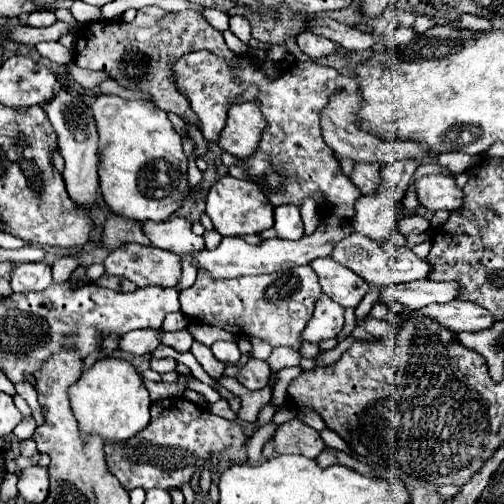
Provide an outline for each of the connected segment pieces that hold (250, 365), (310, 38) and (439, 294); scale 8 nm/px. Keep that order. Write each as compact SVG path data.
M250 358L244 366L242 372L238 376L238 380L248 388L248 390L255 391L264 388L272 374L270 364L266 360L258 360L258 358Z
M302 32L302 34L296 38L296 42L298 42L298 48L300 48L306 56L310 56L310 58L314 58L314 60L316 60L316 58L324 58L324 56L340 50L340 46L334 44L332 40L322 38L322 36L314 36L312 32Z
M414 280L408 284L390 284L380 290L378 302L390 304L398 300L404 308L418 310L426 304L444 304L458 296L458 284L442 284L432 280Z

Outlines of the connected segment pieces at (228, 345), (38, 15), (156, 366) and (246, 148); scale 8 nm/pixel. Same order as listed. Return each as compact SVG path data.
M214 342L212 344L212 354L220 362L224 362L226 366L240 362L240 350L238 350L236 342Z
M50 10L32 12L32 14L28 14L28 20L26 20L28 26L52 26L54 22L58 22L58 18L56 18L56 14L50 12Z
M152 358L150 360L150 368L158 374L166 374L166 372L176 372L176 360L174 358L162 358L162 360L156 360Z
M256 102L236 104L230 108L228 122L220 134L218 146L232 156L248 156L258 146L258 136L262 134L264 120L258 112Z

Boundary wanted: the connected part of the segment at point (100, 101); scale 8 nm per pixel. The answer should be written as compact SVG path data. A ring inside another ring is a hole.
M100 94L92 104L100 142L100 192L106 206L124 218L136 222L168 220L190 194L188 160L182 152L180 134L168 120L168 114L154 108L148 100L124 100L120 96Z

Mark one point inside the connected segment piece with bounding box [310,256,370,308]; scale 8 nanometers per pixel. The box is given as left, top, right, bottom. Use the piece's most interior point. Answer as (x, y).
(347, 288)

